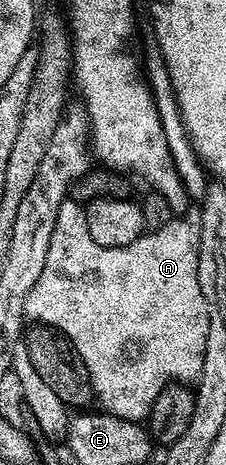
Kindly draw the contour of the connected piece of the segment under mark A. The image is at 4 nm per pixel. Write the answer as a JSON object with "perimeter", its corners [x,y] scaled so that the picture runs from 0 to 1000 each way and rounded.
{"perimeter":[[[296,432],[261,449],[208,561],[119,639],[111,677],[305,727],[376,781],[425,865],[447,865],[487,892],[593,905],[655,895],[717,822],[712,787],[801,789],[850,772],[858,778],[898,753],[925,684],[898,622],[881,617],[889,490],[841,471],[774,467],[721,492],[659,497],[558,531],[460,531],[403,510],[363,439]]]}

